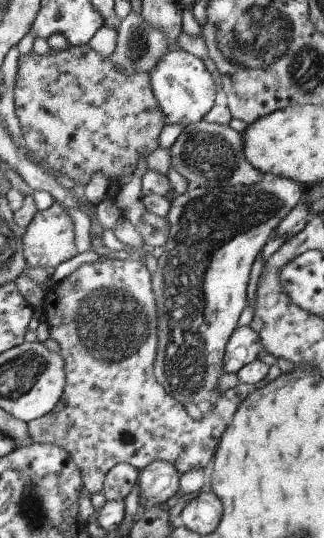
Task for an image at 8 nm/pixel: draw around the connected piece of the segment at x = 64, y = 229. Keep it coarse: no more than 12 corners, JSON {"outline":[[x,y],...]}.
{"outline":[[58,203],[37,211],[21,241],[27,268],[56,268],[77,254]]}

